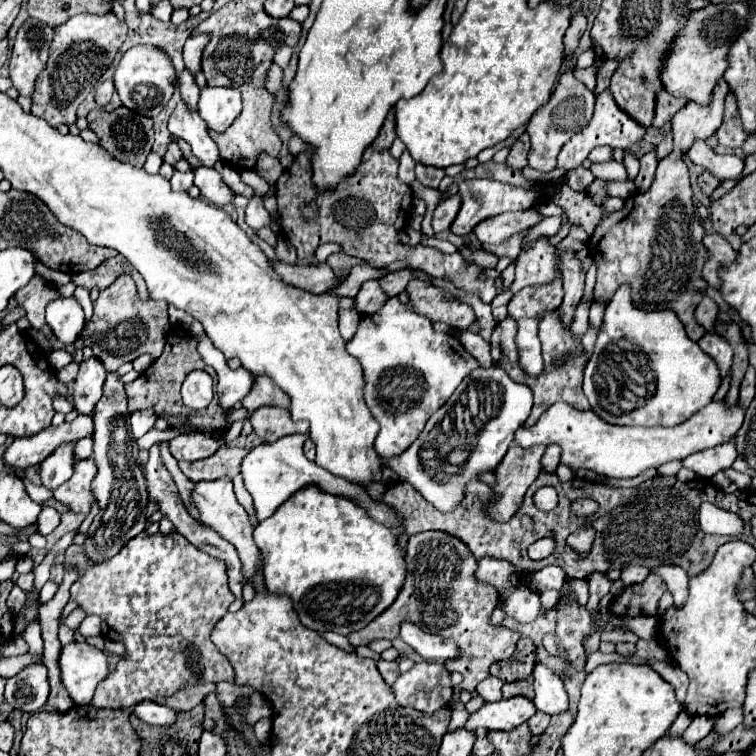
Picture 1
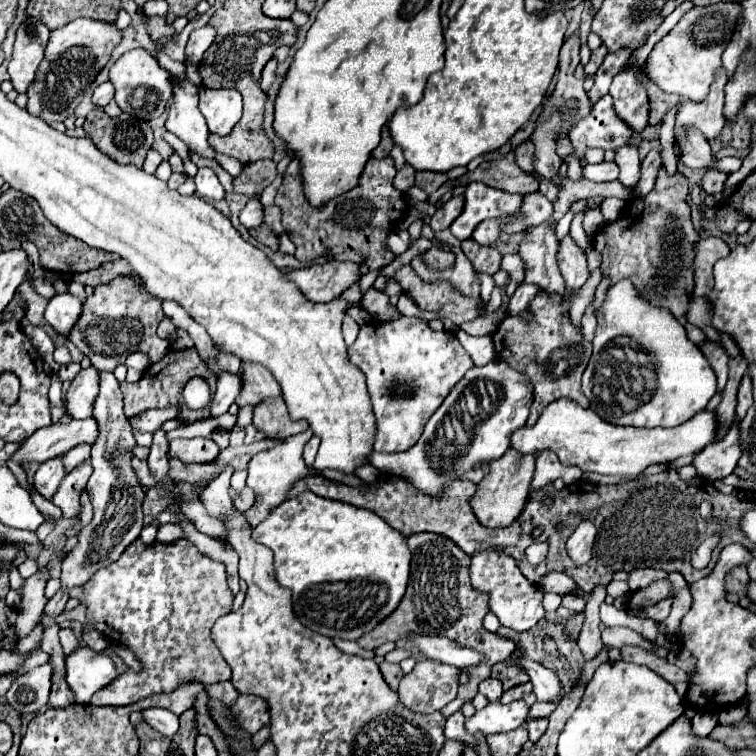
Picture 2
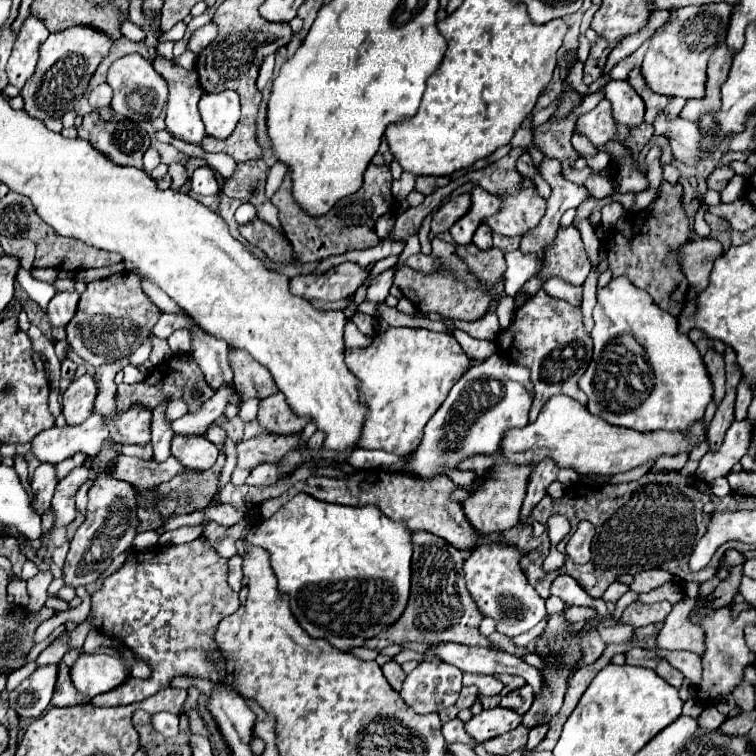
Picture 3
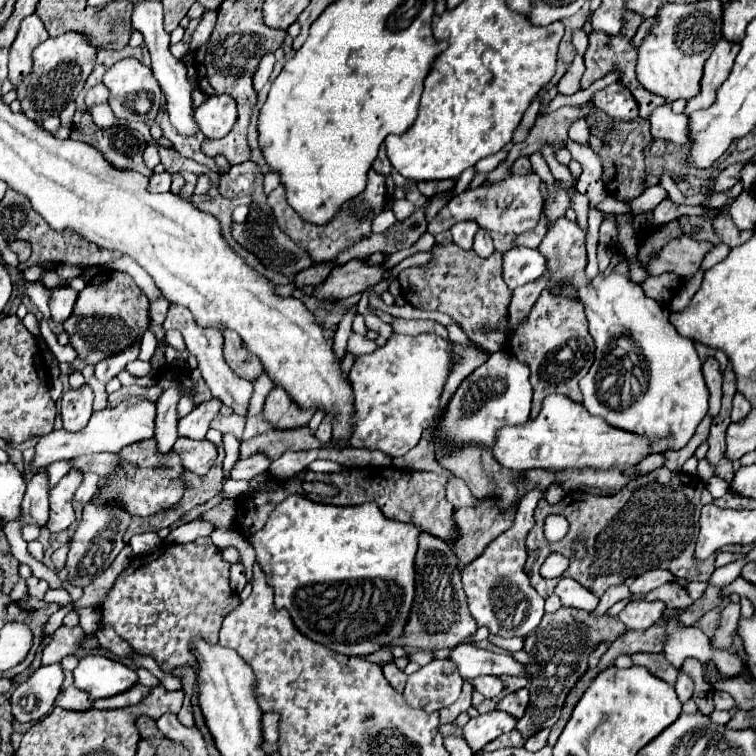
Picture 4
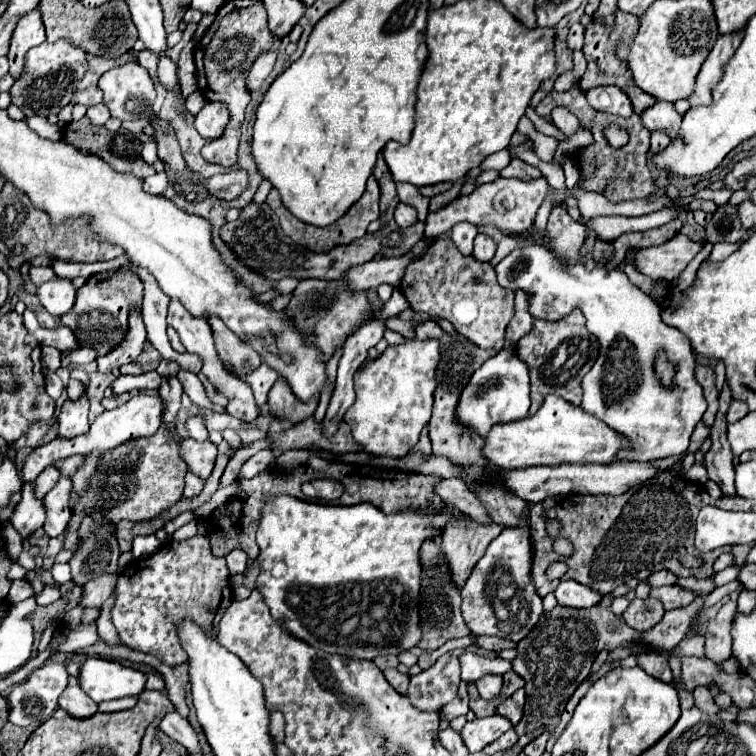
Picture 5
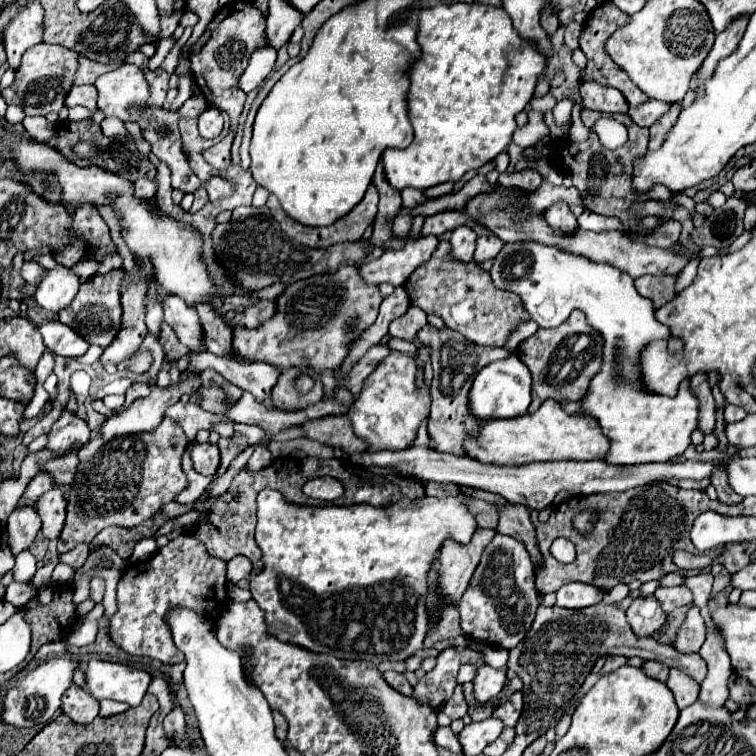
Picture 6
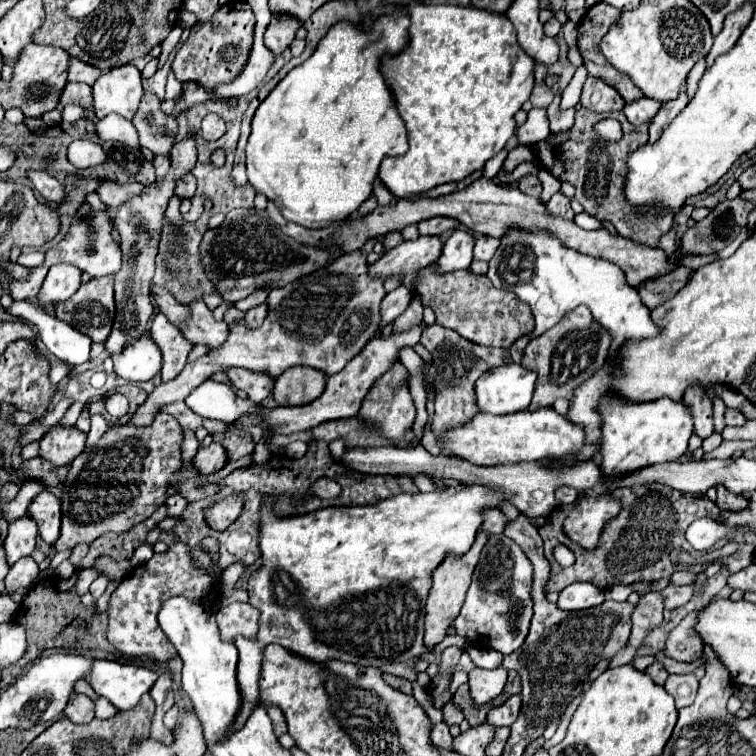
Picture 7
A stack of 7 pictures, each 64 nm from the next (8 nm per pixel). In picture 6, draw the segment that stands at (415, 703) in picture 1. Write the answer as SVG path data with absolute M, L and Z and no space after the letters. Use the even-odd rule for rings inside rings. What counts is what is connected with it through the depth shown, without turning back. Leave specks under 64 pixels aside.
M446 648L438 656L438 664L432 672L428 672L418 686L414 688L414 698L430 708L438 708L452 696L456 688L456 674L460 668L460 654L456 648Z

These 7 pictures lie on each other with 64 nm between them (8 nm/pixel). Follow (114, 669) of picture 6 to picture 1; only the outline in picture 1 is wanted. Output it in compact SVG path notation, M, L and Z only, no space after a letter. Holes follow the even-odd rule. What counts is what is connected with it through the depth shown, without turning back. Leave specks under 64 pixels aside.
M72 642L62 648L60 670L72 700L90 704L96 686L108 676L108 656L86 642Z

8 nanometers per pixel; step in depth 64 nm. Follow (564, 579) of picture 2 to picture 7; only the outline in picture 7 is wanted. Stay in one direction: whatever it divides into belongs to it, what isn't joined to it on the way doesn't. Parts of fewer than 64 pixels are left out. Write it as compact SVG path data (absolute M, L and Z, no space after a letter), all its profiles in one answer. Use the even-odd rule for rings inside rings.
M570 584L560 592L558 608L560 610L584 610L594 608L604 602L604 592L594 584Z

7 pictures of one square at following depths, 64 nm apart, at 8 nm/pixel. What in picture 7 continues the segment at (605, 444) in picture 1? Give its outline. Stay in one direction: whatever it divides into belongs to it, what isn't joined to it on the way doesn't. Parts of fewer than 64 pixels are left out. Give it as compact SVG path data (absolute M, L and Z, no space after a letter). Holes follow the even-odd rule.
M538 408L534 412L520 410L514 414L494 416L478 412L468 424L452 426L448 432L436 436L440 454L468 460L478 466L498 466L516 462L538 462L544 458L566 458L574 456L582 448L584 430L568 422L562 414L552 408Z

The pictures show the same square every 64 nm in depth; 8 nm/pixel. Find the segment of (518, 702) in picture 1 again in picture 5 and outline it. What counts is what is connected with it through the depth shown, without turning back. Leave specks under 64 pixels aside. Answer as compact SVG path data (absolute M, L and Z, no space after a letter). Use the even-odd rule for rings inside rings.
M494 714L494 716L474 718L472 722L466 722L460 736L462 736L468 752L480 752L480 750L484 750L486 744L494 742L508 728L512 728L512 724L504 716Z

